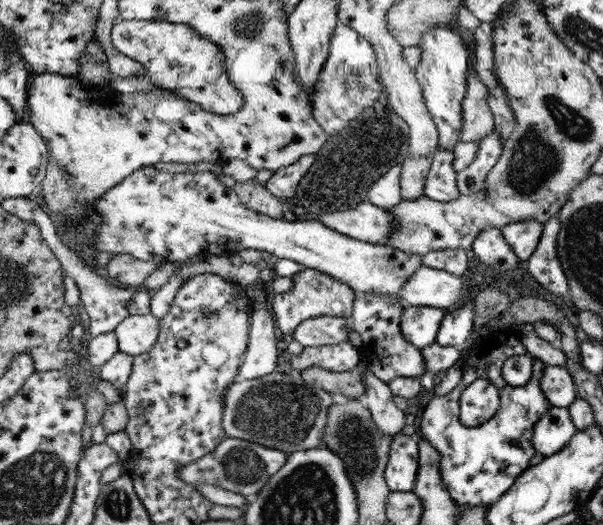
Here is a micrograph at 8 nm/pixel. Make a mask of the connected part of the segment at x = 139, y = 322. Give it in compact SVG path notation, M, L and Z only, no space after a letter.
M131 315L118 323L115 331L120 352L131 356L148 353L161 335L161 322L152 315Z

